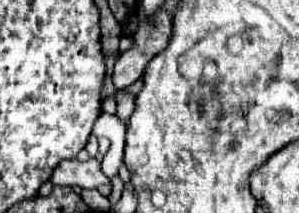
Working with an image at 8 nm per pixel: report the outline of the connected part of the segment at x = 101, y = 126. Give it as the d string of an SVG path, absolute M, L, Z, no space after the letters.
M102 113L102 115L98 117L92 133L94 133L96 137L104 135L104 137L110 139L110 143L116 143L116 145L118 145L116 149L122 149L120 153L116 151L116 155L120 155L122 161L124 161L124 135L126 135L126 127L128 127L128 123L122 121L122 119L118 119L116 115Z

